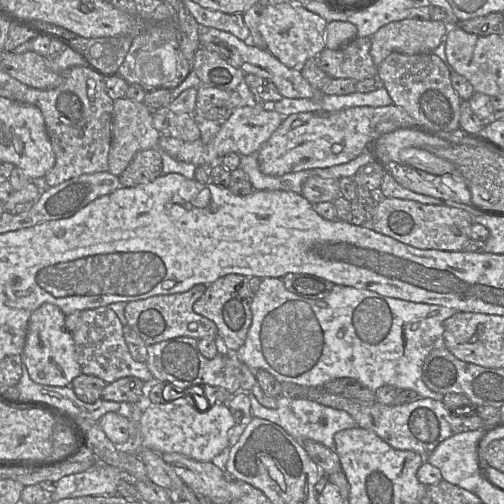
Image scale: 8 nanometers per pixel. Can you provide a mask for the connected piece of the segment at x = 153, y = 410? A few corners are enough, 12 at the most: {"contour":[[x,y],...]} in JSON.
{"contour":[[194,391],[150,403],[143,446],[204,462],[229,449],[230,408]]}

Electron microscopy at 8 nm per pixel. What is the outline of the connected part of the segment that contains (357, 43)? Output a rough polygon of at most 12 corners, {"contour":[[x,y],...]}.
{"contour":[[371,37],[325,47],[314,60],[331,78],[377,74]]}

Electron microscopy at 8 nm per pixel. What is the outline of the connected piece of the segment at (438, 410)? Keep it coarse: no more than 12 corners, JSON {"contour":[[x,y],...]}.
{"contour":[[282,383],[283,395],[349,413],[391,447],[424,459],[445,439],[485,429],[442,400],[361,405],[320,387]]}

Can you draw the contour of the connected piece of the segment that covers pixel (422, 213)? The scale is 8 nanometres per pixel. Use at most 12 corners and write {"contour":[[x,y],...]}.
{"contour":[[385,198],[368,224],[421,250],[463,251],[473,215]]}

